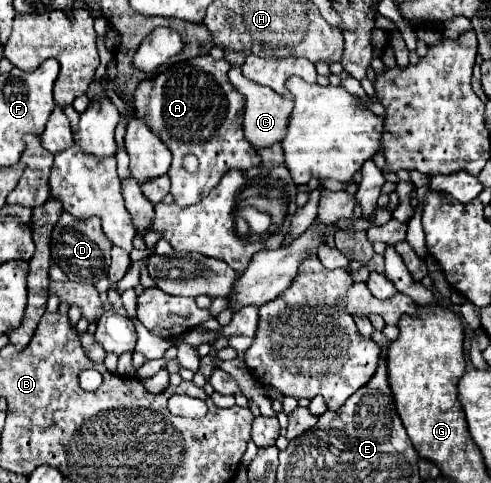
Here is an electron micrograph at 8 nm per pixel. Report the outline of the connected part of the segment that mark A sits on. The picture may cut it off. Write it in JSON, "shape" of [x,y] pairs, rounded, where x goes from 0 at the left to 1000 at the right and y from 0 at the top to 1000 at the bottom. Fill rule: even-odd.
{"shape":[[[424,116],[387,120],[363,128],[314,161],[289,166],[273,190],[273,236],[289,244],[314,277],[350,315],[350,344],[342,369],[350,377],[346,402],[367,427],[403,422],[448,369],[468,352],[505,352],[530,344],[521,302],[501,294],[493,277],[493,195],[468,178],[464,145],[473,137],[452,120],[436,124]],[[395,319],[407,331],[403,356],[387,360],[371,348],[371,327]]]}

